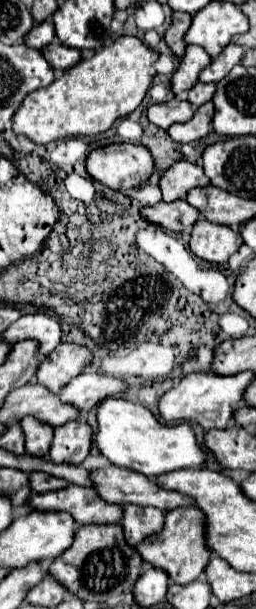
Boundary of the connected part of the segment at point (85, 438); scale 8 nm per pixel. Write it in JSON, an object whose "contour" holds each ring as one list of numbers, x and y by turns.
{"contour":[[70,421,54,429,50,457,54,463,80,465,92,449,92,427,86,421]]}

